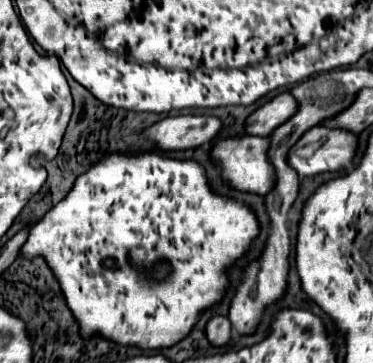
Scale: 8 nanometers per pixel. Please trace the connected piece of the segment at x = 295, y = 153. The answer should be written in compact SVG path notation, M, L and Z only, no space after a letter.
M308 130L288 150L288 164L300 178L320 172L338 172L350 166L356 150L356 136L346 130Z

